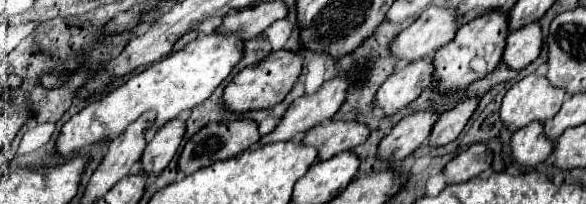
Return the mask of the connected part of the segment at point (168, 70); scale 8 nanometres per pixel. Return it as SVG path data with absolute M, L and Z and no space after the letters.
M213 32L213 34L199 34L195 40L191 40L189 44L185 44L181 50L171 52L167 58L161 58L153 64L149 64L143 72L131 76L123 86L115 88L113 92L105 94L99 100L89 102L79 114L75 114L61 130L59 140L57 140L57 152L59 154L73 154L73 152L81 152L83 148L93 146L97 140L111 140L117 134L121 134L125 130L125 126L129 126L131 122L135 122L135 118L139 118L143 112L147 110L155 110L157 118L155 118L155 128L151 132L155 132L159 126L163 126L165 122L169 122L171 118L179 118L185 110L195 108L199 102L207 100L215 88L229 76L229 72L239 64L239 60L243 58L243 40L237 34L221 34L221 32Z

